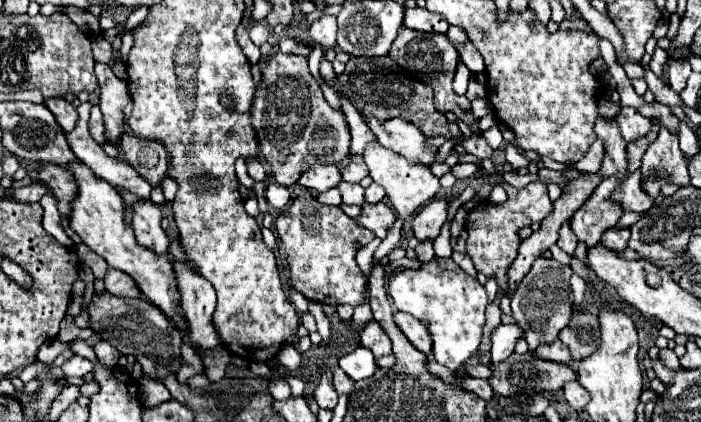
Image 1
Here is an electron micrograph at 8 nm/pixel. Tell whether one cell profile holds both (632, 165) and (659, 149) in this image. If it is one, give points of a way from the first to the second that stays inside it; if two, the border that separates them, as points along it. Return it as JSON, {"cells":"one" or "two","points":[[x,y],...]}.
{"cells":"two","points":[[639,173],[639,170],[642,165],[643,155],[645,154],[645,151],[648,149],[650,142],[654,140],[655,131]]}

